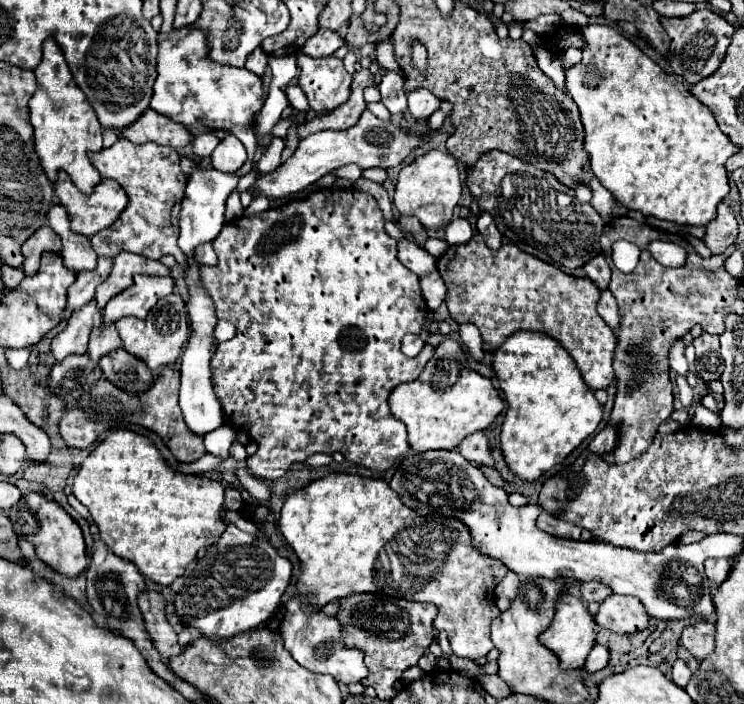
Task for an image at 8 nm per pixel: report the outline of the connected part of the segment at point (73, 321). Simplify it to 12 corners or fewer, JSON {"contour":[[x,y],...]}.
{"contour":[[95,301],[77,309],[51,341],[53,357],[85,353],[89,333],[101,325]]}

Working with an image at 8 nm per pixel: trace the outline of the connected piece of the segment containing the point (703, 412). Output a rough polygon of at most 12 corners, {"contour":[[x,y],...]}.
{"contour":[[705,407],[695,409],[695,423],[701,429],[723,427],[721,415]]}

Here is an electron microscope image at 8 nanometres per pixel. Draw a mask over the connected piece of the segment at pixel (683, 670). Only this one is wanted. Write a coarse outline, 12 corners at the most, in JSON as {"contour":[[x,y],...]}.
{"contour":[[683,661],[673,663],[673,683],[685,687],[691,669]]}

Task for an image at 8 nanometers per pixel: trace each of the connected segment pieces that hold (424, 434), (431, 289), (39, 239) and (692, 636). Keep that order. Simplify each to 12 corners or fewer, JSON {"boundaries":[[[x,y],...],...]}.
{"boundaries":[[[447,337],[393,389],[417,453],[457,449],[503,411],[491,381]],[[437,271],[421,279],[429,311],[445,301],[447,287]],[[39,227],[23,243],[23,271],[35,275],[43,253],[61,253],[51,227]],[[715,621],[681,633],[681,645],[703,661],[715,649]]]}

